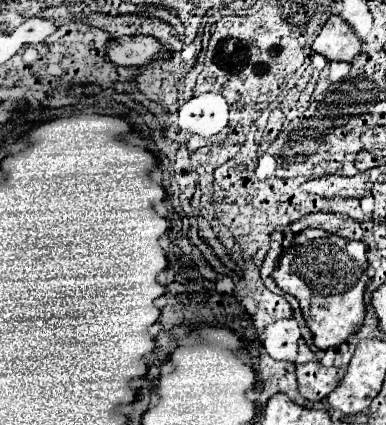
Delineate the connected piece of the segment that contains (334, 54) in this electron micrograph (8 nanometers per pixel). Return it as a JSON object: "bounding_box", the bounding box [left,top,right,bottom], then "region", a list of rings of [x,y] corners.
{"bounding_box":[312,16,362,62],"region":[[[332,16],[314,40],[312,50],[328,60],[352,62],[352,58],[360,52],[360,44],[362,42],[354,30],[340,16]]]}

